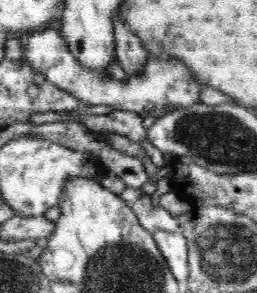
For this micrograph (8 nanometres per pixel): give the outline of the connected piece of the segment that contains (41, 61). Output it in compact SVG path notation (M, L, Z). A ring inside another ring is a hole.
M48 28L42 32L23 33L20 39L22 51L26 59L24 62L30 65L38 73L42 73L50 83L63 91L68 91L75 99L85 105L112 106L116 111L130 111L141 113L145 110L156 110L170 106L171 111L186 109L192 105L200 105L200 84L192 72L182 66L178 59L154 58L149 54L148 64L141 75L127 75L127 83L114 80L110 75L100 74L94 70L88 70L80 64L67 48L61 33L58 30Z

